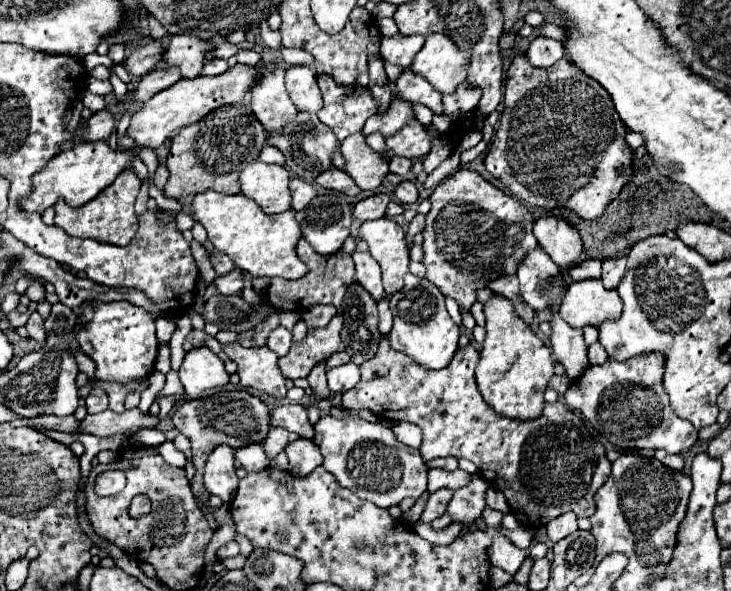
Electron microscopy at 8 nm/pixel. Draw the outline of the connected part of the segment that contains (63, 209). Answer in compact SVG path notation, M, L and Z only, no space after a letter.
M127 168L97 198L93 198L91 202L79 206L79 208L73 208L73 206L65 204L63 200L59 200L55 204L55 212L57 212L55 226L63 228L69 236L91 238L91 240L107 242L107 244L115 244L115 246L127 246L137 232L137 214L135 214L133 206L135 206L139 188L141 188L141 180L137 178L137 174L133 170Z

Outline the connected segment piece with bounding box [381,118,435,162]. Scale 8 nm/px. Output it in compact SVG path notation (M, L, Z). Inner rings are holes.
M413 118L407 122L395 136L389 136L385 142L385 152L381 154L383 160L391 160L393 156L409 158L409 160L419 160L429 154L431 150L431 140L435 136L425 130L425 126Z

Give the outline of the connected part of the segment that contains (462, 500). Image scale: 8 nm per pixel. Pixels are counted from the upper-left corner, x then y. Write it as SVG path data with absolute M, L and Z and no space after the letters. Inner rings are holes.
M473 474L471 482L459 490L455 490L447 514L453 520L461 520L467 528L469 524L475 522L475 518L481 516L483 512L483 494L487 492L487 480L483 480L481 474Z

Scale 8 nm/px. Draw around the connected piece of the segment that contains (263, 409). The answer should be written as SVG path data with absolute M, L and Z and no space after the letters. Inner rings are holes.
M245 390L217 392L215 396L209 396L209 398L183 402L173 412L173 424L181 434L185 434L191 440L193 466L197 470L197 474L193 478L193 486L191 486L193 494L195 494L197 500L207 500L209 494L203 488L203 466L207 462L207 456L219 444L227 444L233 450L237 450L237 448L243 448L243 446L249 446L249 444L263 442L269 428L271 428L271 408L265 402L261 402L259 398L245 392ZM223 430L235 430L235 436L229 436Z

